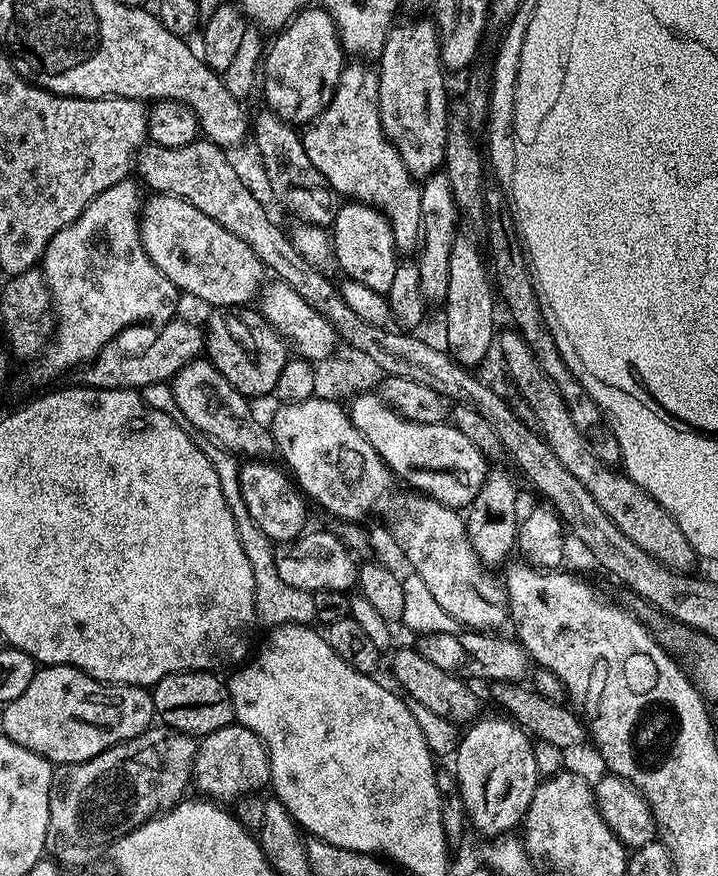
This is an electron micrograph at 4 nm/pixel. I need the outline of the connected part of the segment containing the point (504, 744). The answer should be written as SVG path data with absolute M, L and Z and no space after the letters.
M508 718L484 719L477 719L461 735L454 757L454 771L471 827L473 824L484 836L500 838L511 833L508 832L511 828L521 827L536 793L538 777L529 733Z

